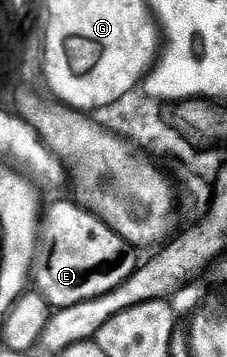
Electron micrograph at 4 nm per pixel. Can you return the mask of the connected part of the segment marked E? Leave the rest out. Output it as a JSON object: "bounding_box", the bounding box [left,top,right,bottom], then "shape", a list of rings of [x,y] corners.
{"bounding_box":[33,203,141,309],"shape":[[[55,203],[51,208],[44,210],[41,215],[41,222],[39,225],[39,239],[35,243],[35,262],[33,264],[33,287],[40,295],[45,297],[45,301],[50,303],[52,308],[58,309],[61,307],[68,307],[69,305],[77,305],[81,301],[89,301],[93,297],[101,297],[105,293],[109,293],[113,289],[117,289],[122,285],[128,277],[133,274],[136,267],[139,266],[141,259],[137,257],[136,248],[132,244],[127,243],[124,239],[115,232],[109,225],[105,225],[100,219],[94,215],[86,207],[75,203]]]}

